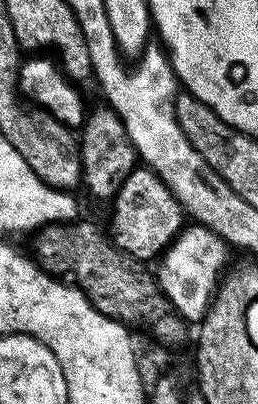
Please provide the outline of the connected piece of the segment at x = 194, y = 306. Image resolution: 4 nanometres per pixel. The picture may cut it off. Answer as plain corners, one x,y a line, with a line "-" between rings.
197,227
189,228
179,232
178,239
162,253
157,261
156,279
158,287
178,315
187,322
198,322
206,315
206,309
220,283
220,273
223,271
222,252
218,248
206,248
202,241
203,233

